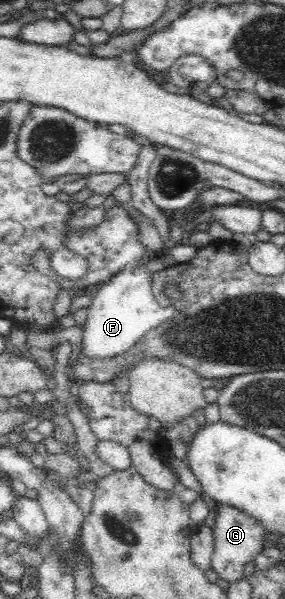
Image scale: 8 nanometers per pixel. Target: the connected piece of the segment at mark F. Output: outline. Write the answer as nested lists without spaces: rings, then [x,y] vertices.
[[[160,254],[149,263],[140,260],[136,265],[118,271],[108,282],[91,292],[88,318],[83,325],[84,355],[93,359],[116,357],[131,349],[150,329],[155,329],[174,316],[172,309],[166,309],[157,303],[152,292],[153,275],[159,258]]]

